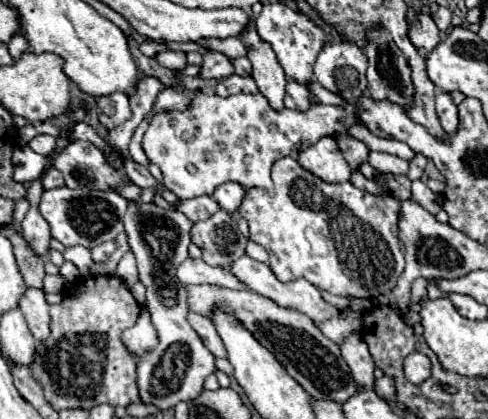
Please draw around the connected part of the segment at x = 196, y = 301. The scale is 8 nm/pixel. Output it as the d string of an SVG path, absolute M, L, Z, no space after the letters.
M188 285L186 291L188 305L198 315L210 317L214 311L232 313L234 319L240 321L242 327L248 329L282 363L288 375L294 377L312 399L344 403L348 397L352 397L352 393L360 391L348 373L346 361L340 355L340 347L334 341L326 339L320 327L308 315L296 309L280 307L272 299L262 297L252 289L234 291L218 285Z

